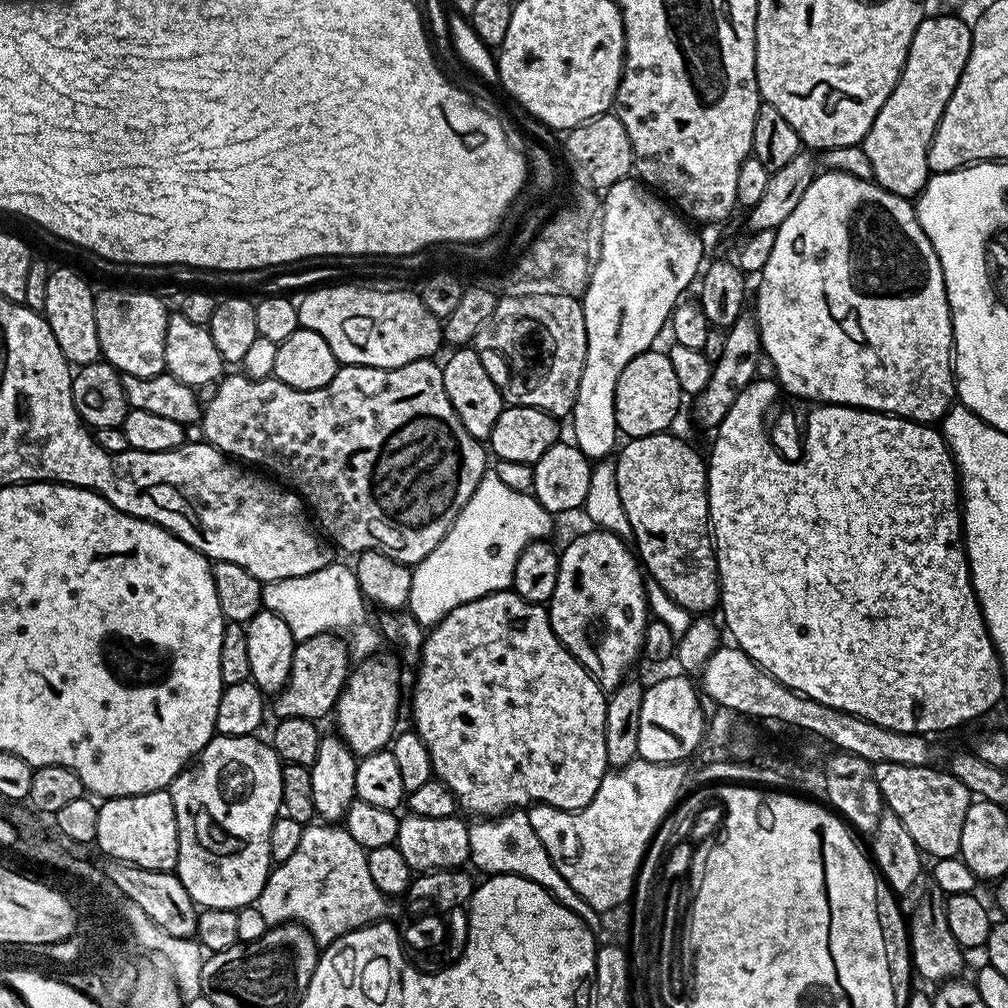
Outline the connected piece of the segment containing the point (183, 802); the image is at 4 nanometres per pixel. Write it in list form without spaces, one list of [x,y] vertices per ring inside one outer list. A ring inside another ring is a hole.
[[[255,735],[250,736],[213,736],[211,742],[200,751],[194,763],[177,774],[170,786],[172,801],[174,802],[174,814],[178,826],[178,862],[176,863],[176,876],[186,886],[186,894],[190,894],[192,901],[201,909],[217,908],[231,913],[255,905],[256,899],[262,894],[262,890],[268,881],[268,874],[274,865],[270,854],[270,830],[274,826],[277,816],[282,812],[282,761],[280,756],[272,749],[271,743],[264,744]]]

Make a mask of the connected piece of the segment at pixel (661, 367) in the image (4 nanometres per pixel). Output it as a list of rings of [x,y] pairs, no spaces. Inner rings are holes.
[[[649,350],[630,358],[626,370],[618,377],[618,390],[614,390],[614,410],[616,426],[625,437],[649,436],[667,432],[673,426],[680,412],[682,393],[678,378],[674,374],[674,365],[670,363],[667,351]]]

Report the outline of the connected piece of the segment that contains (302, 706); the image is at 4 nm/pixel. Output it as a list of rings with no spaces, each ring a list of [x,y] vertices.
[[[325,634],[322,636],[315,636],[314,638],[306,638],[299,641],[294,650],[294,662],[290,666],[290,678],[286,687],[275,693],[273,702],[271,701],[270,708],[277,713],[275,714],[279,719],[286,718],[306,718],[307,720],[315,720],[317,722],[323,721],[323,716],[335,709],[338,698],[341,692],[344,691],[344,683],[348,681],[348,674],[350,671],[350,663],[348,664],[348,656],[350,657],[350,648],[347,643],[343,644],[343,639],[337,638],[332,634]]]

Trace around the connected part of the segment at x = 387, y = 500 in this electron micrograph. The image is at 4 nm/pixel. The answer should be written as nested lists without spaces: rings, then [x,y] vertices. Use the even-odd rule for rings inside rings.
[[[429,358],[410,362],[406,366],[398,366],[397,368],[371,368],[370,366],[346,364],[336,371],[334,378],[330,378],[330,382],[326,382],[326,386],[322,386],[318,390],[294,390],[294,386],[286,386],[286,382],[275,378],[255,380],[252,376],[231,376],[228,374],[219,381],[215,396],[203,405],[204,439],[224,455],[231,456],[233,460],[243,462],[245,465],[255,466],[257,469],[279,478],[285,485],[291,486],[299,492],[302,499],[306,501],[307,507],[314,513],[323,535],[339,551],[341,548],[344,552],[359,554],[369,550],[387,550],[388,556],[392,560],[414,566],[418,562],[422,562],[426,558],[426,554],[430,554],[430,550],[434,550],[434,546],[438,546],[438,542],[442,542],[442,538],[446,538],[450,526],[458,518],[462,506],[466,506],[466,502],[470,502],[470,494],[474,494],[478,482],[482,482],[484,473],[490,468],[490,456],[485,445],[473,438],[466,430],[466,426],[462,426],[458,414],[454,414],[454,406],[450,406],[450,398],[446,398],[446,386],[442,382],[443,367],[439,363],[435,364],[436,362],[435,359]]]

